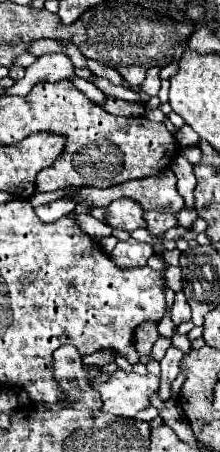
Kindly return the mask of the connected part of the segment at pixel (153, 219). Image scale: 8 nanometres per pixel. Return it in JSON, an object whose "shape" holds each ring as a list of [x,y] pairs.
{"shape":[[[155,210],[145,212],[145,214],[143,214],[143,220],[147,222],[147,230],[149,230],[149,234],[153,234],[153,236],[161,236],[161,234],[165,234],[169,228],[175,228],[175,226],[177,226],[175,214],[163,214],[163,212],[155,212]]]}

